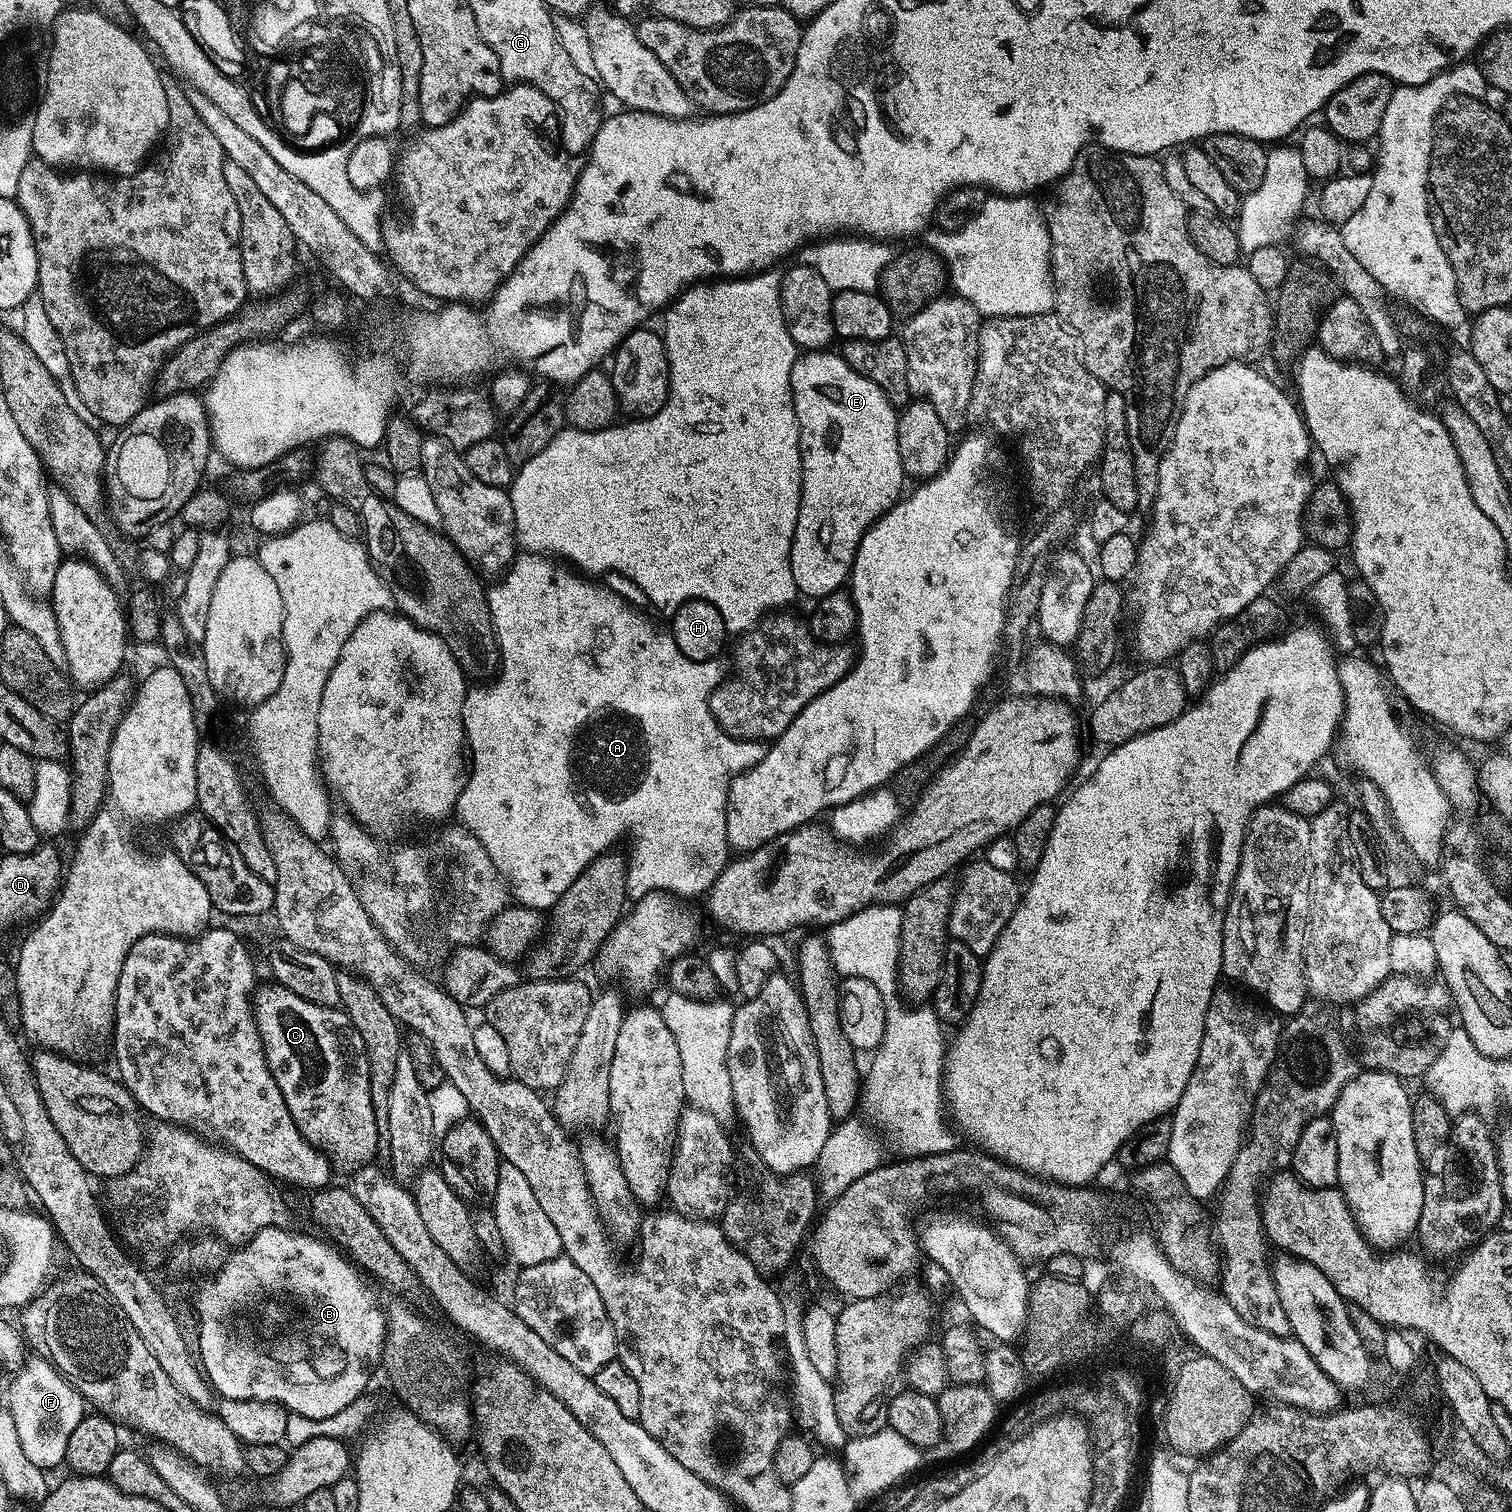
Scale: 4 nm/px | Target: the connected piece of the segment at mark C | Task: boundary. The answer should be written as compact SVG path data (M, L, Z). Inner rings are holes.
M257 987L254 993L256 1025L270 1074L274 1074L274 1082L278 1082L278 1090L282 1090L282 1098L300 1133L330 1160L345 1164L348 1170L369 1163L378 1152L378 1126L370 1098L370 1062L362 1038L339 1007L323 1008L288 988L271 987Z

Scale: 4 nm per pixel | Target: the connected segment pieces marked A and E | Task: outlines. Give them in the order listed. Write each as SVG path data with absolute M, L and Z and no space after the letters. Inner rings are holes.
M532 554L521 557L486 592L498 660L500 656L500 673L493 684L469 687L464 699L464 734L470 749L470 771L456 803L455 815L459 823L474 834L474 838L478 838L482 846L486 846L486 854L490 854L494 866L508 881L515 899L517 896L520 899L517 901L526 908L555 908L566 890L570 890L578 874L582 874L582 870L586 870L586 866L590 866L594 858L609 851L615 845L612 843L627 832L636 838L628 861L626 896L629 901L635 902L653 894L703 897L718 878L718 874L722 874L726 863L724 855L730 852L726 834L728 781L739 772L757 764L766 751L765 745L759 739L737 738L724 731L712 713L712 696L726 680L723 659L686 658L686 654L678 650L671 631L659 632L652 628L650 621L643 620L636 612L631 612L614 593L559 572L547 559L537 558Z
M832 350L805 351L803 354L797 355L796 365L792 368L792 401L794 402L794 410L800 427L802 490L800 491L798 522L796 523L792 549L790 550L790 570L794 574L796 590L801 597L813 596L813 598L819 598L829 596L831 592L839 592L849 583L852 575L852 563L865 530L872 527L873 522L883 512L887 512L897 500L901 499L902 493L905 491L904 480L906 481L906 473L902 466L902 458L898 454L898 426L896 425L898 412L897 409L892 407L892 403L886 398L886 394L882 394L882 390L878 390L878 386L874 386L874 382L870 382L870 378L862 378L862 374L855 372L844 361L843 355L836 353L835 356Z

